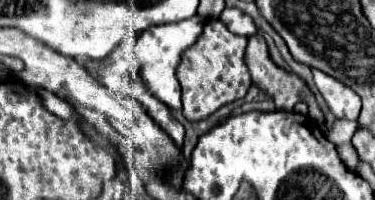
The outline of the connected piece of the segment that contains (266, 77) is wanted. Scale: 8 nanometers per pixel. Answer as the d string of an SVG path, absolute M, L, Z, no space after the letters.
M260 34L252 36L248 40L248 50L246 50L246 64L252 74L252 82L262 88L272 100L276 102L276 110L292 110L296 102L306 102L310 108L310 118L314 122L324 122L322 112L308 90L308 86L296 76L280 70L268 56L266 42Z

